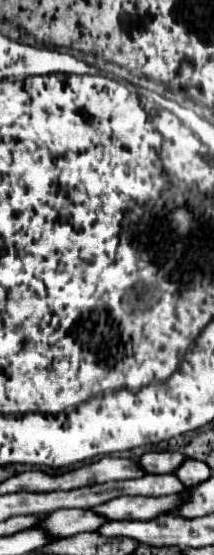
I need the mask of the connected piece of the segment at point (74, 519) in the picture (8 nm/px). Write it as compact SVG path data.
M56 510L54 514L46 516L40 528L48 530L58 538L66 538L80 532L96 532L106 522L106 516L96 514L92 510Z

